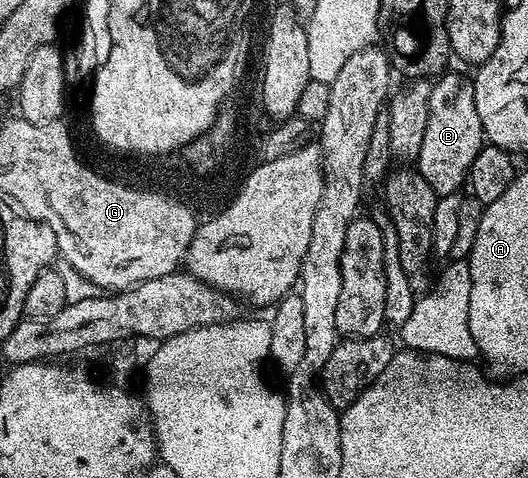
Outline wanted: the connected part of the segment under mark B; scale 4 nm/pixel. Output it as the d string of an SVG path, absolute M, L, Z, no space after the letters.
M445 71L433 83L428 103L426 135L422 137L422 150L418 161L422 178L426 178L428 185L436 191L437 197L460 192L465 187L470 166L486 143L482 118L478 118L478 106L474 102L472 80L452 71Z

